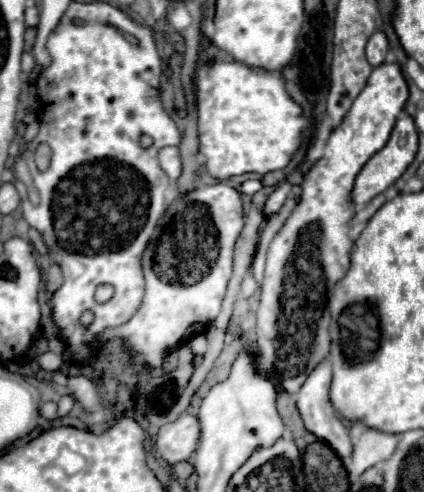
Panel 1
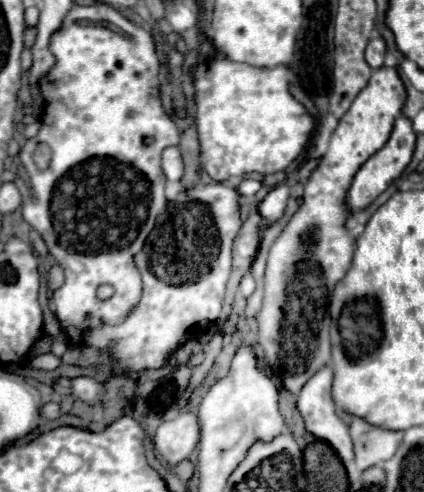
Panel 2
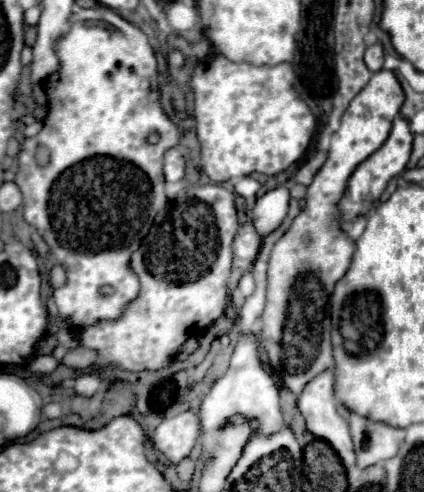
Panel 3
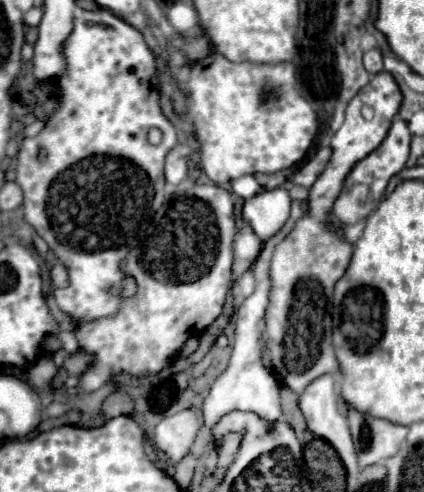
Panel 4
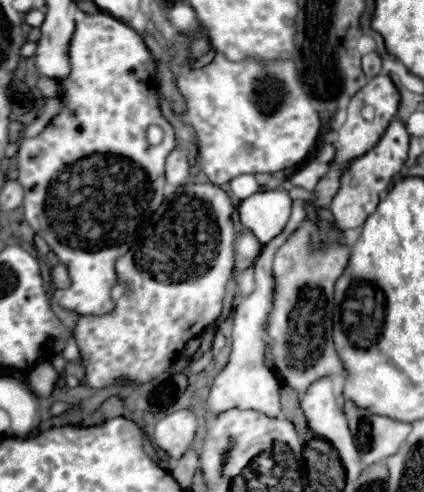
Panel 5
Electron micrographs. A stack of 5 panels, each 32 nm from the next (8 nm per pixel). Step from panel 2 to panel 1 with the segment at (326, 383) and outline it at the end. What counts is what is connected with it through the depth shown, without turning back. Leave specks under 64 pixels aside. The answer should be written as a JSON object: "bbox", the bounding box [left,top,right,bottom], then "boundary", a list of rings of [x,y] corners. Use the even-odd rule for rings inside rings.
{"bbox":[296,358,352,460],"boundary":[[[324,358],[324,360],[310,372],[310,376],[306,378],[306,382],[302,384],[302,388],[300,388],[298,396],[296,396],[296,404],[298,404],[300,416],[302,416],[302,420],[304,420],[304,426],[306,426],[316,438],[328,442],[328,444],[338,452],[340,458],[348,460],[350,454],[352,454],[352,446],[350,446],[350,440],[348,440],[348,428],[346,428],[346,424],[336,416],[336,412],[334,412],[334,408],[332,408],[332,404],[330,404],[330,398],[328,398],[328,394],[330,394],[330,380],[332,380],[332,366],[330,366],[328,358]]]}

